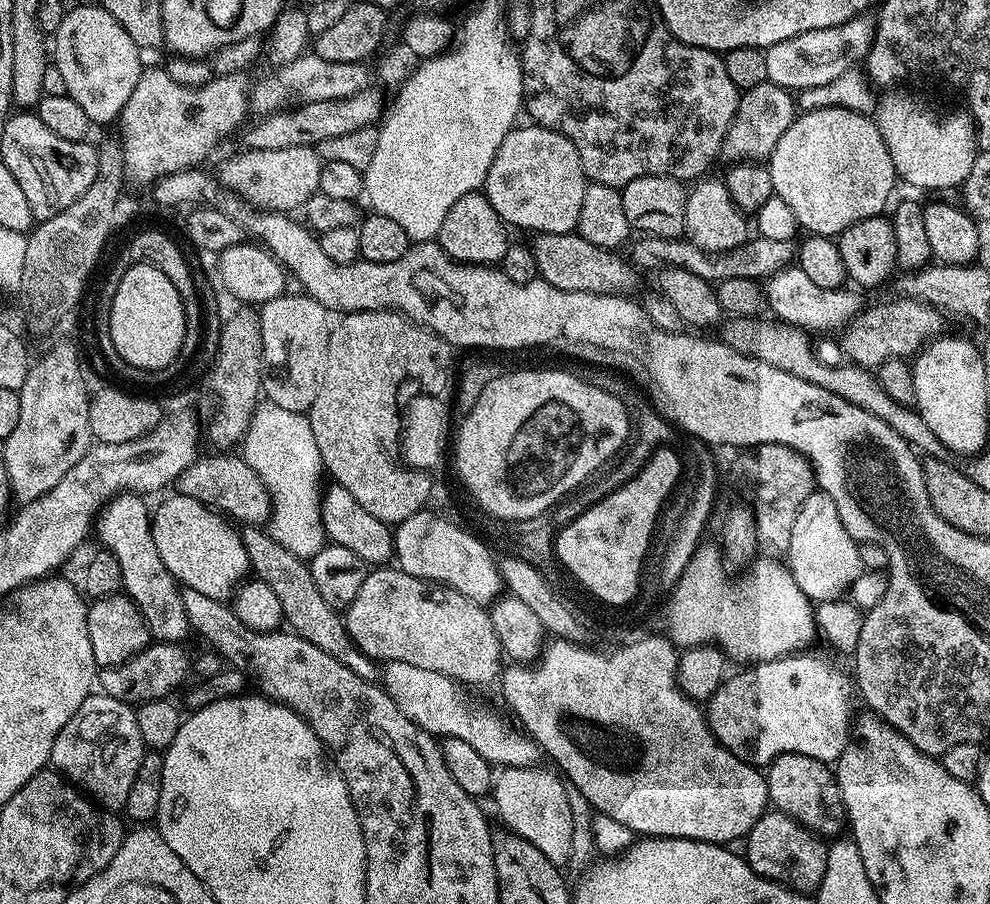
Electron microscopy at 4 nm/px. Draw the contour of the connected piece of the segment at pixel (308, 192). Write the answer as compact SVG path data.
M315 147L258 150L252 148L232 156L220 168L219 183L229 188L245 205L266 212L292 214L303 209L304 203L320 187L321 159Z

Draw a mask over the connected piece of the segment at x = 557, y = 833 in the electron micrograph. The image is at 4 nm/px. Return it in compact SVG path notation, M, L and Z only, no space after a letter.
M542 764L503 767L495 777L492 799L509 831L526 838L542 850L548 860L560 864L573 853L572 814L564 792L563 777L555 769L548 768Z

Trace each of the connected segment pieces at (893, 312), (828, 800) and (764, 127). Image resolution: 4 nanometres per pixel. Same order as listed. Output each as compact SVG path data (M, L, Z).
M920 298L892 300L889 304L865 307L860 315L855 316L851 324L843 329L844 352L848 355L845 357L851 363L871 370L879 369L880 364L892 356L911 357L941 335L940 318L941 310Z
M791 752L773 760L766 768L768 798L771 807L793 816L804 828L824 838L836 838L846 828L844 799L836 781L835 771L825 761Z
M767 82L754 86L753 89L741 91L736 113L730 122L728 133L724 135L726 152L729 152L732 156L737 156L735 159L740 162L767 161L771 157L774 146L778 146L778 138L782 138L782 134L786 134L786 130L798 115L798 109L796 109L796 104L792 100L795 100L793 93L789 92L788 89Z

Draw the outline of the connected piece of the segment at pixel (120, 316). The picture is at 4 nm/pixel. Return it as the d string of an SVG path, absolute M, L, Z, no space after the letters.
M133 263L120 276L112 305L108 308L106 321L110 326L110 337L114 350L130 364L156 372L174 362L180 355L186 334L186 318L182 310L182 298L174 290L174 282L149 264Z

